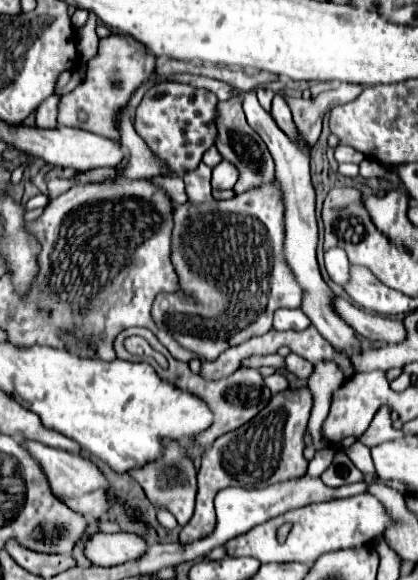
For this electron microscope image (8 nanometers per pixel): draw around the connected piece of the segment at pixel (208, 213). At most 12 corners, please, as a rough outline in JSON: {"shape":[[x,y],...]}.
{"shape":[[183,176],[155,324],[215,360],[301,308],[277,178]]}

